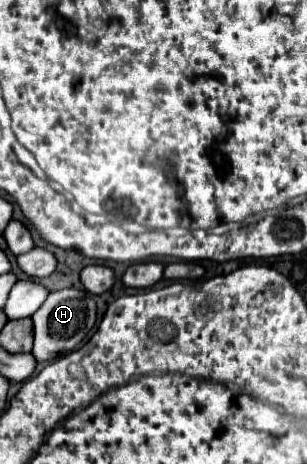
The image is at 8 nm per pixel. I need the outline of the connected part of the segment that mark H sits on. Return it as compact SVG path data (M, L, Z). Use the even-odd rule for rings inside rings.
M65 288L51 292L49 298L43 302L43 306L31 318L35 326L33 356L39 362L49 362L59 358L61 354L75 350L91 334L97 318L97 304L89 292L77 288Z

